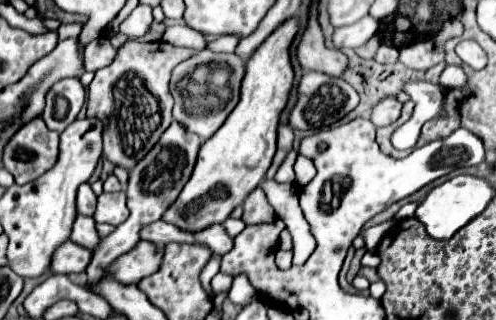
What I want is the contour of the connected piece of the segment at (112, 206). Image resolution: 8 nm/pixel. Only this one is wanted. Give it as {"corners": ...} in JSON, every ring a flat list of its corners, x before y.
{"corners":[[102,192,98,196,98,206,92,216,96,222,106,222,112,226,122,224,128,218,124,192]]}

